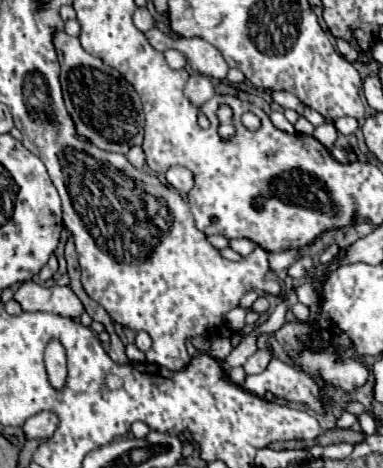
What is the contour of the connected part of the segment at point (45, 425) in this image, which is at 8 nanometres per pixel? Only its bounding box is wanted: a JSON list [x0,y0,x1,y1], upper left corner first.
[24,412,58,438]

